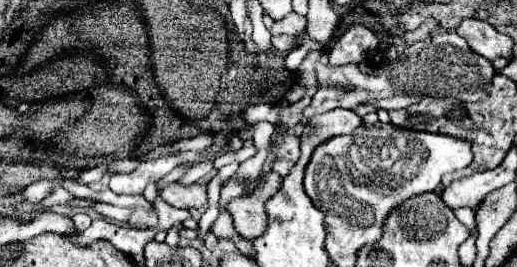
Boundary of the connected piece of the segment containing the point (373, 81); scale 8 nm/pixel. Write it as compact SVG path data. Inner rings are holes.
M438 33L436 39L418 41L406 49L406 55L400 55L394 61L394 73L382 75L366 75L358 69L356 63L332 67L316 63L316 79L318 91L312 97L312 103L303 110L306 119L312 119L318 113L326 113L336 107L356 109L369 99L384 99L392 95L438 95L438 97L456 97L460 101L480 101L490 89L494 77L494 67L488 59L472 53L466 41L454 33Z

